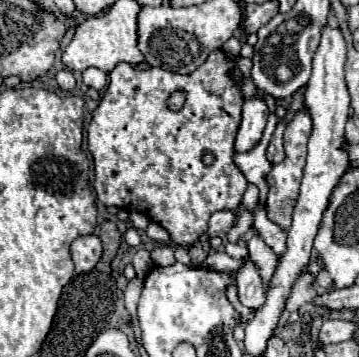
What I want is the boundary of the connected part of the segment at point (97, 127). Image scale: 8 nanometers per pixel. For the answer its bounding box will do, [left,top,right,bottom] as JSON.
[87,49,251,247]

